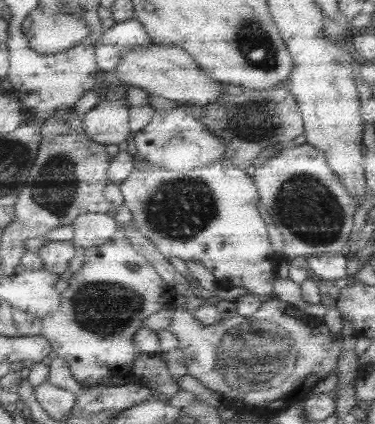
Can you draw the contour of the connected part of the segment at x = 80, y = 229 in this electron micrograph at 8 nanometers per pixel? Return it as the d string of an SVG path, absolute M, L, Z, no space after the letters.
M89 213L81 215L72 225L75 227L75 239L72 243L76 244L77 257L79 257L79 259L73 259L73 267L69 267L73 277L83 269L86 252L89 249L103 247L116 236L119 231L119 221L117 216L111 214Z

